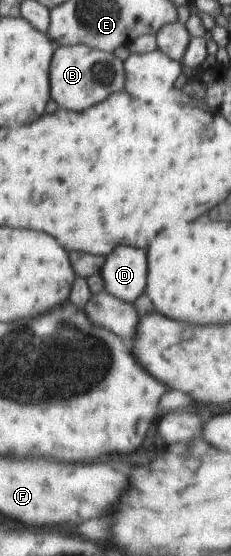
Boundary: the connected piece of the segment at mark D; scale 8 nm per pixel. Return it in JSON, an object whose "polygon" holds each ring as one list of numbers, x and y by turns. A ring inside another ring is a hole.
{"polygon":[[119,246,115,254,107,256,99,270,104,291,117,300,128,303,137,300,145,290,148,275,145,252,131,246]]}

